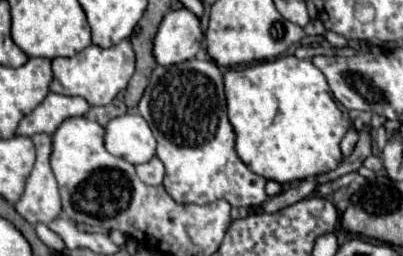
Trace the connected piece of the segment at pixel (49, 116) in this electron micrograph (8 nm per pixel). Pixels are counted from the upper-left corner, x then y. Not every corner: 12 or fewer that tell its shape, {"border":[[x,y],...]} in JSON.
{"border":[[50,92],[18,126],[20,136],[54,134],[90,104],[80,96]]}

